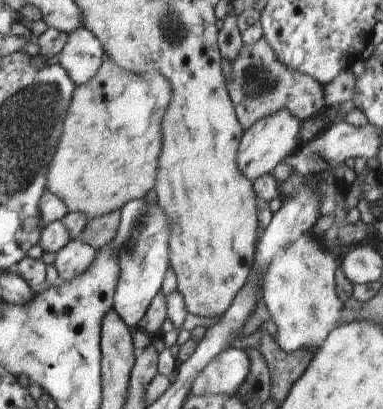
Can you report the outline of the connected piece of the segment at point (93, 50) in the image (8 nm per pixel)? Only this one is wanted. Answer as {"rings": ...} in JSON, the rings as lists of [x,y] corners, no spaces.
{"rings":[[[85,27],[68,33],[65,46],[57,58],[69,78],[79,86],[87,82],[103,62],[103,47],[96,36]]]}

